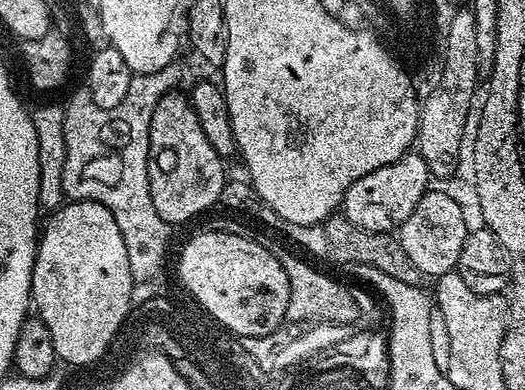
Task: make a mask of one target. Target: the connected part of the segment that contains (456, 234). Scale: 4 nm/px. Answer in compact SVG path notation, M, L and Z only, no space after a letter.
M429 190L417 202L413 214L397 230L397 237L410 261L417 266L424 277L438 278L446 272L454 272L461 258L462 246L467 236L465 217L461 215L461 206L449 198L449 194L438 190Z

